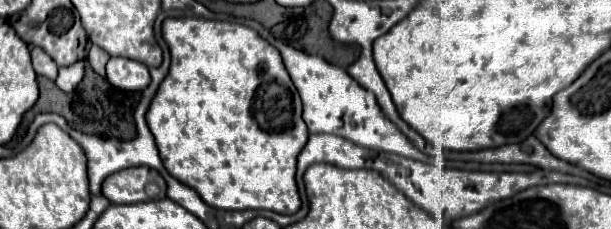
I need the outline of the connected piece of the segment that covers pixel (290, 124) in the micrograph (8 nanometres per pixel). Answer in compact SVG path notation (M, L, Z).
M179 17L179 19L165 19L163 21L163 39L171 51L171 67L167 77L163 79L163 83L159 85L157 93L153 95L153 101L147 109L147 125L155 137L155 145L159 149L159 157L165 165L165 169L169 171L171 177L175 177L177 181L181 181L183 185L191 187L207 205L215 207L215 209L227 209L227 211L243 211L243 209L269 209L275 213L295 213L301 205L299 199L299 191L297 191L297 183L295 183L295 167L297 167L297 155L301 153L301 149L305 147L307 139L309 139L309 131L307 125L301 117L301 99L299 93L289 77L289 73L285 71L283 59L279 55L279 51L269 45L263 37L259 37L257 31L239 25L239 23L229 23L229 21L209 21L209 19L201 19L201 17Z

